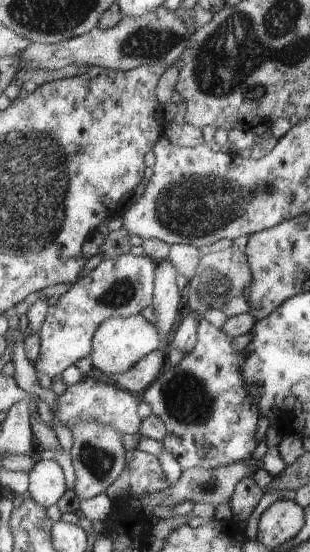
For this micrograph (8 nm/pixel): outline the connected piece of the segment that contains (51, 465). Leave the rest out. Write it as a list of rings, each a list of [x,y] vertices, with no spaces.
[[[56,459],[37,461],[29,472],[30,497],[46,509],[57,504],[67,489],[62,465]]]

